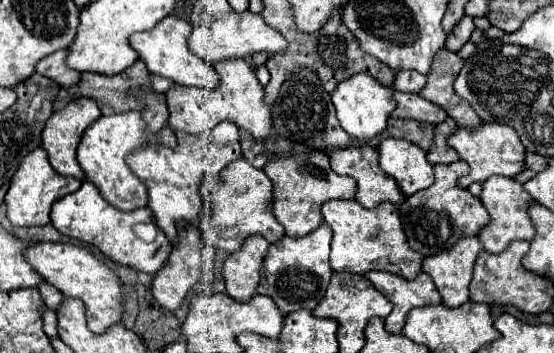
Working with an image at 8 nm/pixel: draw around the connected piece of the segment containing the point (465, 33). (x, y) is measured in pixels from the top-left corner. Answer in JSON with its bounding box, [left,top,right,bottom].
[444,16,476,52]

